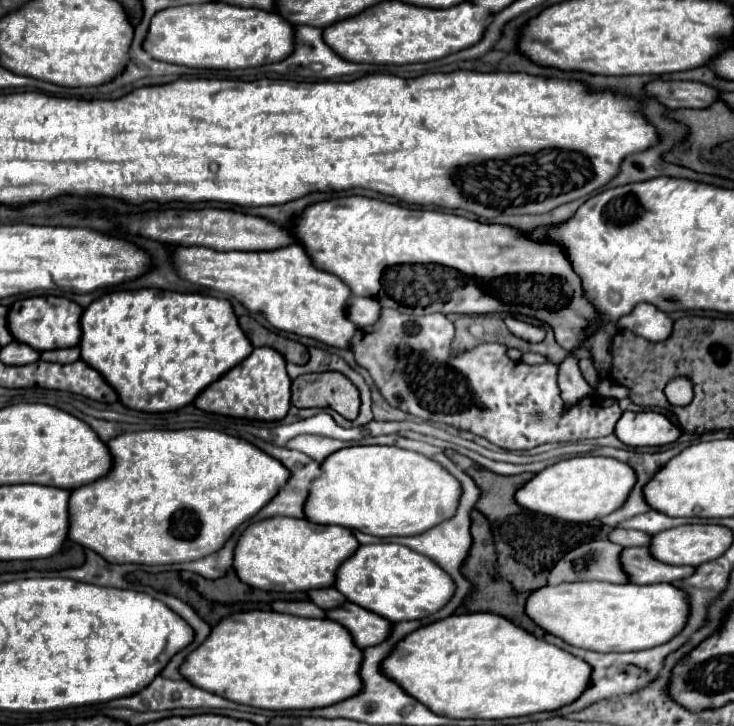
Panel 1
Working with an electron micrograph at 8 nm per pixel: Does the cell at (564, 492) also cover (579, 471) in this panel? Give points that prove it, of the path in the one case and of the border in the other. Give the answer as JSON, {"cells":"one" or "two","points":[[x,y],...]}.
{"cells":"one","points":[[573,482]]}

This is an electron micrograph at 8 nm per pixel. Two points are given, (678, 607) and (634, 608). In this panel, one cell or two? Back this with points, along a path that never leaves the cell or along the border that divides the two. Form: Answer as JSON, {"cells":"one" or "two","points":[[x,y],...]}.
{"cells":"one","points":[[654,604]]}

